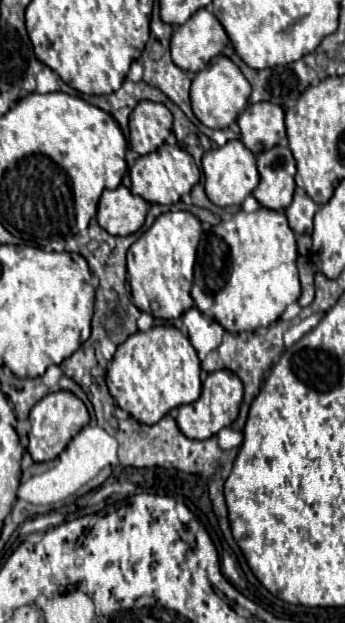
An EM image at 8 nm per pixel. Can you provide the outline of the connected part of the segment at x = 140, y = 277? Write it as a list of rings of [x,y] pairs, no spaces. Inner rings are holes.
[[[169,211],[155,219],[153,227],[145,231],[127,251],[127,271],[133,303],[151,313],[151,301],[159,303],[155,317],[177,319],[193,307],[191,285],[193,285],[193,265],[195,253],[201,239],[201,221],[189,211]]]

